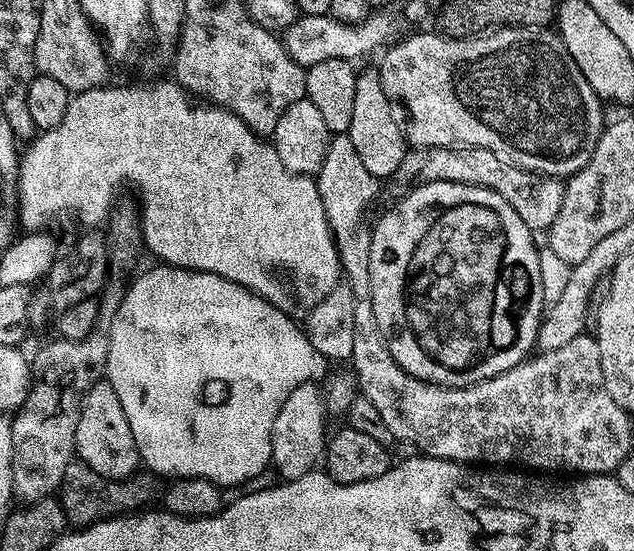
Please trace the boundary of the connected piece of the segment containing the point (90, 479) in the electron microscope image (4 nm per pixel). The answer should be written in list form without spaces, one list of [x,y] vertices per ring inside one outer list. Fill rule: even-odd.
[[[69,462],[64,471],[64,479],[59,481],[58,484],[58,489],[60,488],[58,499],[64,506],[65,516],[73,525],[87,526],[95,524],[96,521],[109,516],[124,514],[129,510],[151,505],[148,503],[151,502],[152,495],[156,492],[157,477],[155,475],[137,475],[135,479],[113,478],[105,476],[103,471],[97,470],[91,463],[79,463]]]

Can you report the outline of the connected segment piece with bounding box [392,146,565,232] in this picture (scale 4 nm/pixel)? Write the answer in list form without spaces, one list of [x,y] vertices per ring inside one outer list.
[[[460,146],[453,148],[413,148],[407,149],[392,182],[400,190],[408,190],[430,180],[458,181],[463,184],[480,185],[490,188],[505,197],[514,207],[528,228],[539,232],[551,228],[558,210],[562,210],[565,181],[555,176],[527,171],[514,163],[508,156],[492,151],[488,147]]]

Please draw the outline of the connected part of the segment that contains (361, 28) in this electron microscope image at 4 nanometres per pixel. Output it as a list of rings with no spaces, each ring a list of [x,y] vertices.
[[[373,11],[357,24],[347,24],[331,14],[326,16],[301,15],[292,25],[284,29],[282,39],[285,50],[294,58],[294,62],[298,62],[307,70],[318,62],[326,62],[326,58],[342,58],[359,62],[363,56],[368,56],[371,52],[378,51],[379,53],[387,49],[401,35],[399,32],[400,16],[396,12]]]

